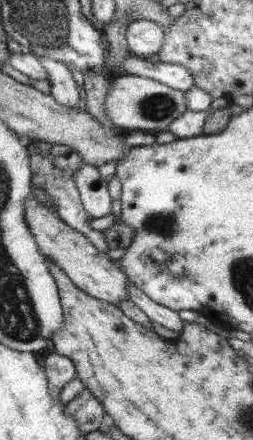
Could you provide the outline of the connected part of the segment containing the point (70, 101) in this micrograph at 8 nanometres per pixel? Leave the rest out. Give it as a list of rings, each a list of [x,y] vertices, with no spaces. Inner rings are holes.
[[[35,57],[41,61],[41,65],[47,73],[48,81],[51,84],[51,95],[55,101],[65,107],[77,108],[79,96],[83,91],[74,81],[68,67],[61,62],[51,60],[51,58]]]

